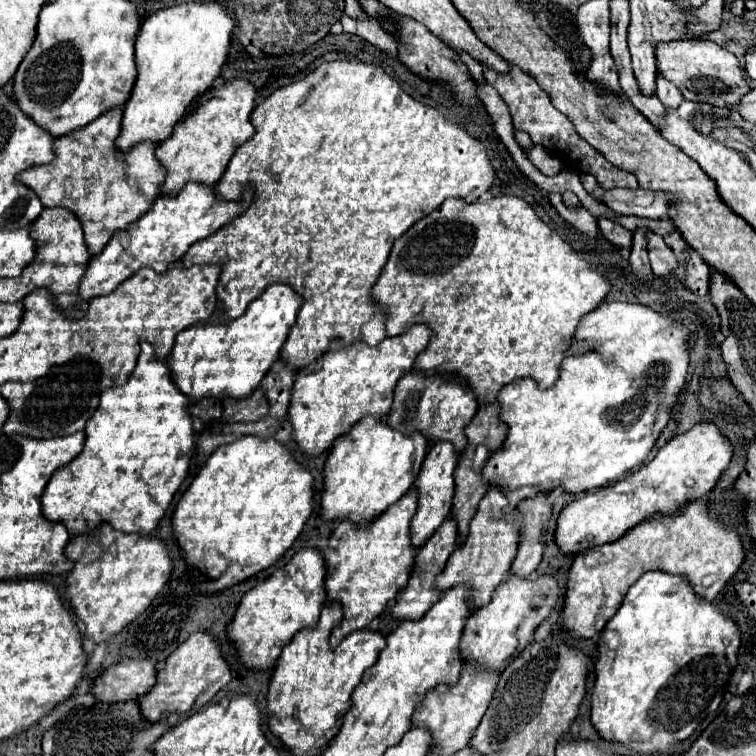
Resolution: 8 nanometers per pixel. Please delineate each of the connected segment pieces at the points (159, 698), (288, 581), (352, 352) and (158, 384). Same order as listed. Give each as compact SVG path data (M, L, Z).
M196 632L166 658L164 666L158 670L158 680L154 688L138 700L142 708L142 718L154 724L162 718L162 714L174 716L174 712L190 714L194 710L200 710L228 682L230 682L230 668L220 654L220 644L208 632Z
M300 550L294 558L280 570L276 570L268 580L254 586L244 594L234 620L228 626L228 638L236 646L238 660L248 670L268 670L274 668L284 646L306 626L318 622L320 610L326 602L324 592L324 560L318 550Z
M416 324L406 334L384 338L378 346L370 348L364 342L342 346L336 342L330 352L314 360L308 368L296 374L288 422L292 424L292 438L300 452L318 456L326 452L336 438L350 432L366 416L384 418L392 406L392 394L398 380L412 370L416 356L428 346L432 330Z
M142 342L140 346L140 358L128 382L102 392L100 404L84 430L84 448L68 464L72 476L52 476L40 496L44 516L52 522L62 522L70 536L96 532L98 524L110 524L114 530L138 532L140 536L146 536L158 526L170 506L170 500L188 474L194 446L194 428L188 414L190 398L174 386L168 364L156 358L152 344Z

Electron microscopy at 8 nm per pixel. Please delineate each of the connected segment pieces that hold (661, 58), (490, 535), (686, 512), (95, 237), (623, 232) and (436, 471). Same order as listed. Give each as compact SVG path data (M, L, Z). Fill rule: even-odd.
M694 38L694 40L672 40L662 42L656 48L656 72L662 72L666 80L680 88L682 96L692 102L708 102L724 108L724 104L736 104L740 96L748 94L750 88L744 82L744 70L738 66L738 58L718 44Z
M490 488L488 494L480 500L478 512L470 522L470 534L468 534L464 546L456 548L452 552L446 568L434 582L434 588L438 588L438 592L446 592L446 588L454 588L454 584L470 584L470 588L474 588L474 592L478 592L478 596L474 596L474 608L480 608L482 604L490 602L494 588L498 584L502 584L502 580L506 580L506 576L510 574L510 566L516 556L518 536L520 536L518 534L518 514L516 512L504 514L502 508L506 504L508 504L508 500L506 500L504 492L498 488Z
M694 500L692 504L684 506L680 516L678 514L676 516L656 516L654 520L646 520L644 524L636 526L624 538L620 538L612 544L604 544L604 546L596 546L596 548L580 552L574 558L574 562L570 566L570 572L568 572L568 586L566 586L566 598L564 598L564 606L562 606L562 614L560 614L560 624L562 624L564 632L568 632L570 638L582 640L582 638L596 636L598 632L602 632L606 622L616 614L616 610L620 608L628 588L644 572L650 572L650 570L662 570L662 572L668 572L668 574L688 578L694 592L698 596L702 596L704 600L712 602L722 592L726 582L736 574L742 560L744 560L744 550L742 550L742 540L738 538L736 530L728 528L720 520L714 520L708 514L706 500ZM704 576L712 576L714 584L710 588L702 586Z
M114 108L86 128L74 130L54 140L54 160L50 164L34 166L16 176L18 182L30 186L44 208L66 208L78 216L86 236L86 248L92 256L98 256L116 230L126 230L132 222L150 210L158 190L164 182L166 170L154 156L154 144L136 144L130 152L120 152L114 140L120 134L122 108Z
M600 218L598 228L600 228L602 236L608 242L612 242L616 248L630 248L632 246L632 232L622 228L618 222L608 220L608 218Z
M436 442L428 456L424 458L422 470L414 482L414 488L418 488L418 512L414 514L411 522L411 541L415 549L420 548L438 528L440 524L450 516L452 498L454 498L454 468L456 468L458 456L450 442Z

